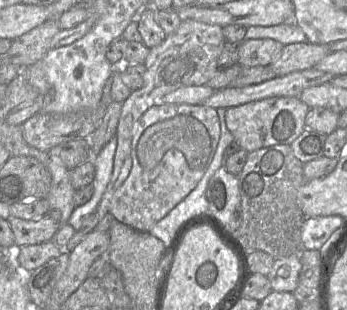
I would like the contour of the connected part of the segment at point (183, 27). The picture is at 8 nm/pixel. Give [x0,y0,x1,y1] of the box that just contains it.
[65,20,225,252]

